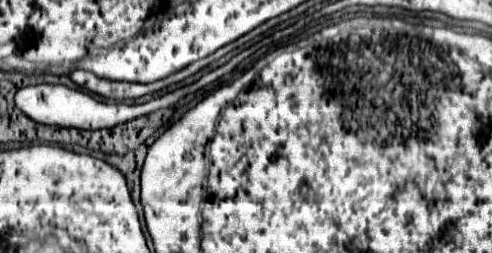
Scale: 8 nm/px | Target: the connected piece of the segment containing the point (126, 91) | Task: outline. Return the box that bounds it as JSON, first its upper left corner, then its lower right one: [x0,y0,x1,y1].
[70,60,208,100]

